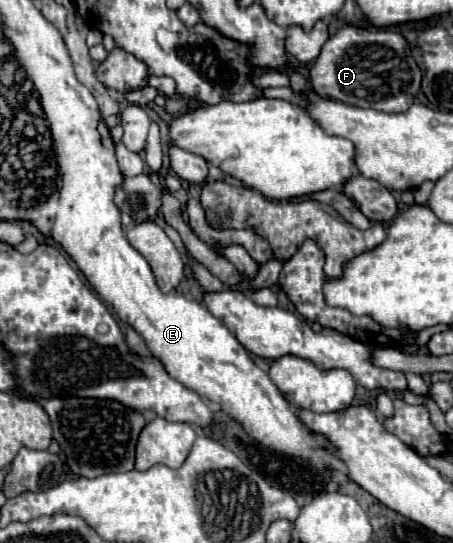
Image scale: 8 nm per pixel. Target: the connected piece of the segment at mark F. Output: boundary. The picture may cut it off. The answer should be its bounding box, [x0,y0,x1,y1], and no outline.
[310,26,422,112]

